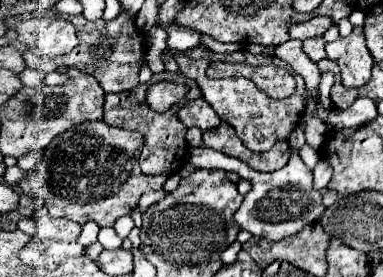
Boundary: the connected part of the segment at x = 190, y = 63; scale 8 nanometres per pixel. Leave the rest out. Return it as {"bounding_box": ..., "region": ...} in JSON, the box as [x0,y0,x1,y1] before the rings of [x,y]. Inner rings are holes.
{"bounding_box":[174,52,306,152],"region":[[[174,52],[174,60],[180,66],[180,72],[186,78],[192,78],[202,92],[202,98],[218,112],[220,120],[230,124],[238,138],[244,142],[246,148],[254,150],[254,152],[266,152],[274,146],[274,142],[278,140],[286,140],[292,132],[292,128],[296,126],[296,122],[302,120],[302,112],[306,108],[304,100],[304,92],[306,85],[304,79],[296,74],[291,66],[278,57],[273,57],[273,64],[282,68],[286,68],[296,80],[296,90],[292,96],[288,98],[280,98],[280,100],[272,100],[264,90],[260,90],[252,80],[248,78],[222,78],[222,80],[212,80],[206,76],[206,66],[208,62],[212,62],[210,58],[202,58],[202,60],[194,60],[190,56],[186,56],[184,52]]]}

